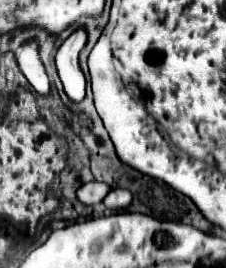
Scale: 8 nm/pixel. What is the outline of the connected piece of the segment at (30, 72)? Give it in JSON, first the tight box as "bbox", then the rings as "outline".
{"bbox":[16,40,50,96],"outline":[[[28,40],[20,46],[20,50],[16,52],[16,60],[18,60],[18,66],[20,70],[24,72],[26,80],[30,82],[30,86],[42,94],[42,96],[48,96],[50,94],[50,80],[48,80],[48,74],[46,74],[46,68],[40,60],[40,46],[38,46],[38,40]]]}

